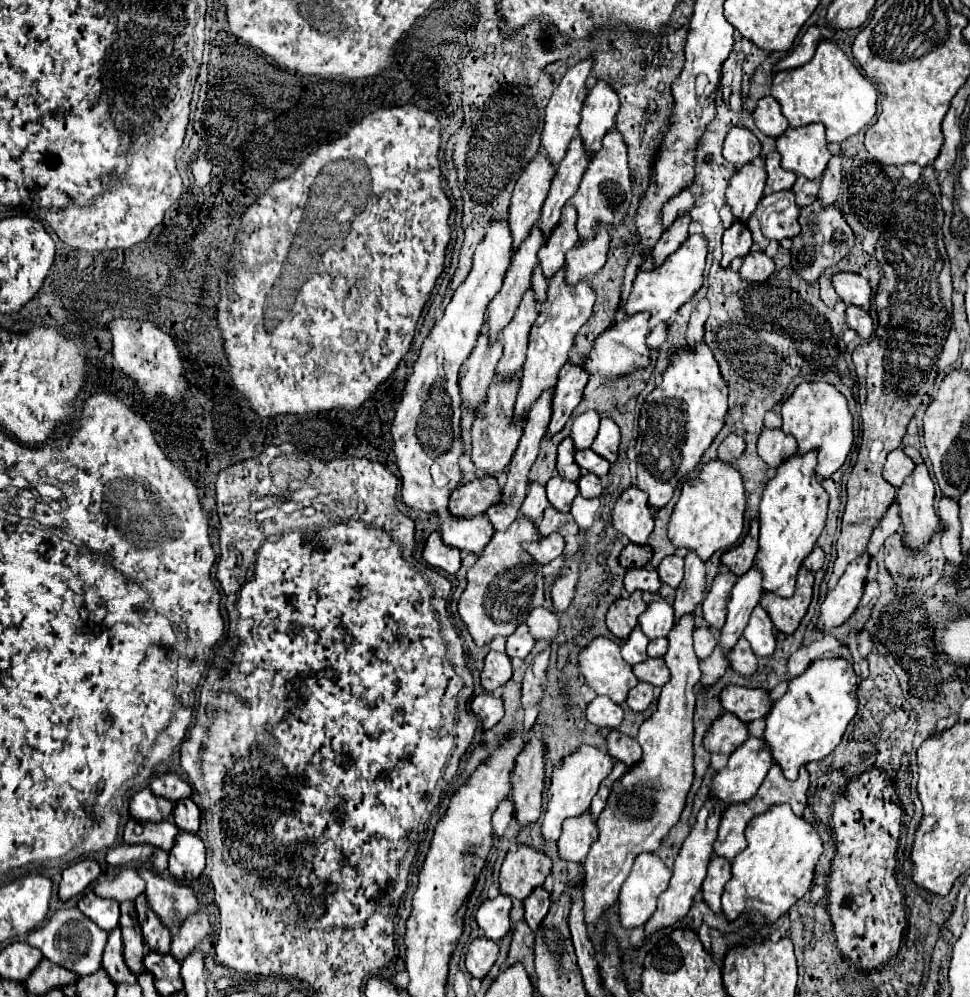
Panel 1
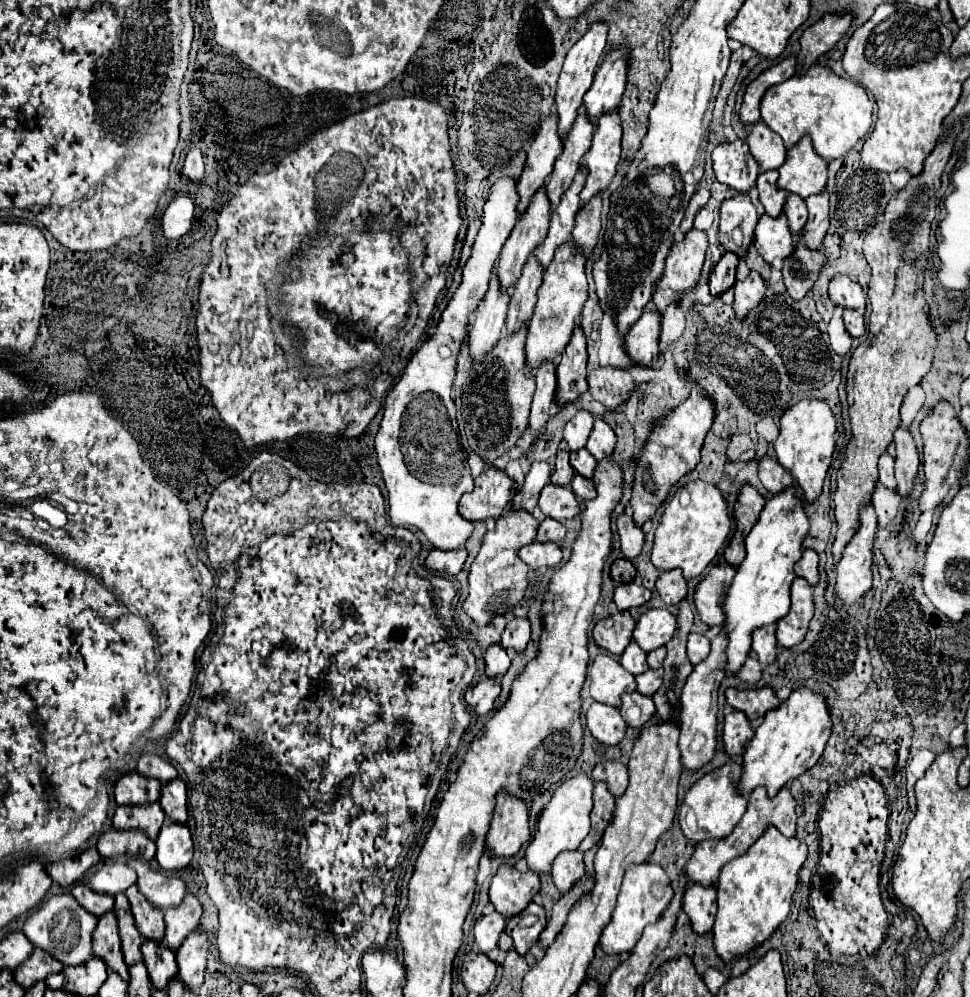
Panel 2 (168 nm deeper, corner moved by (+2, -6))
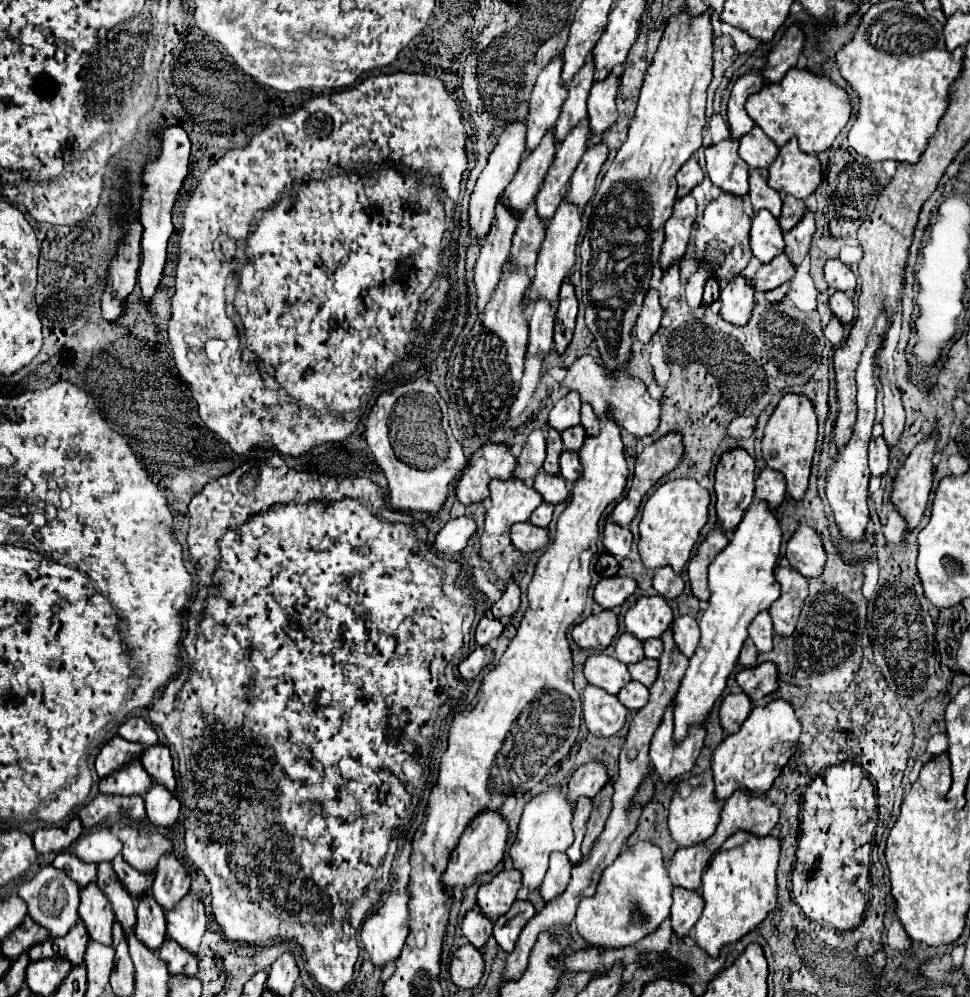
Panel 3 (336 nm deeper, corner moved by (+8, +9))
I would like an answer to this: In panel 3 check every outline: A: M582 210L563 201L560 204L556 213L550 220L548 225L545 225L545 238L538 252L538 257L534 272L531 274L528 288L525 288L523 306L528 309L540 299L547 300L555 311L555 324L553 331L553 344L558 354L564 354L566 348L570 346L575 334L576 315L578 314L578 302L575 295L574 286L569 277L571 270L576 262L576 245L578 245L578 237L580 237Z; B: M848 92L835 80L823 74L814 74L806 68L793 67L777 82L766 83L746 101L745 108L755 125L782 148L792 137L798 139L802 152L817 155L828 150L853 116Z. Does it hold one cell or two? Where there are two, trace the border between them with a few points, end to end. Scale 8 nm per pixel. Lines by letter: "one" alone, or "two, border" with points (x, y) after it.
A: two, border (568, 279), (559, 287), (559, 299), (556, 308)
B: one

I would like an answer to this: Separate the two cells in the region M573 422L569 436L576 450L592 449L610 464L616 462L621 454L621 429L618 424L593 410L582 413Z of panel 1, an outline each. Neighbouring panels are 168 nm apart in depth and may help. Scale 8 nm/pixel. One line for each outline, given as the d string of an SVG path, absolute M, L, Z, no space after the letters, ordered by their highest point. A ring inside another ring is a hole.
M588 410L574 419L571 426L572 434L569 436L574 441L576 450L591 449L592 442L599 430L601 418L596 411Z
M603 416L599 423L599 430L592 442L591 449L601 457L604 457L610 464L616 462L621 451L621 429L612 419Z

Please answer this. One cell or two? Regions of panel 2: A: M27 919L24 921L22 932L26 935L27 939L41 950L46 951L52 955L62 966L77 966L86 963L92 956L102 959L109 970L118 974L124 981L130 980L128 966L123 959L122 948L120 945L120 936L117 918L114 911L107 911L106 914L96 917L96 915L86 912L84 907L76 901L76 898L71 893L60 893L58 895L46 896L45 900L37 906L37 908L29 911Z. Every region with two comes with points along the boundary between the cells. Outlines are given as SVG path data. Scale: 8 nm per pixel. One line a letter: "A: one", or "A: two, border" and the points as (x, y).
A: two, border (98, 917), (91, 934), (91, 950), (93, 955)

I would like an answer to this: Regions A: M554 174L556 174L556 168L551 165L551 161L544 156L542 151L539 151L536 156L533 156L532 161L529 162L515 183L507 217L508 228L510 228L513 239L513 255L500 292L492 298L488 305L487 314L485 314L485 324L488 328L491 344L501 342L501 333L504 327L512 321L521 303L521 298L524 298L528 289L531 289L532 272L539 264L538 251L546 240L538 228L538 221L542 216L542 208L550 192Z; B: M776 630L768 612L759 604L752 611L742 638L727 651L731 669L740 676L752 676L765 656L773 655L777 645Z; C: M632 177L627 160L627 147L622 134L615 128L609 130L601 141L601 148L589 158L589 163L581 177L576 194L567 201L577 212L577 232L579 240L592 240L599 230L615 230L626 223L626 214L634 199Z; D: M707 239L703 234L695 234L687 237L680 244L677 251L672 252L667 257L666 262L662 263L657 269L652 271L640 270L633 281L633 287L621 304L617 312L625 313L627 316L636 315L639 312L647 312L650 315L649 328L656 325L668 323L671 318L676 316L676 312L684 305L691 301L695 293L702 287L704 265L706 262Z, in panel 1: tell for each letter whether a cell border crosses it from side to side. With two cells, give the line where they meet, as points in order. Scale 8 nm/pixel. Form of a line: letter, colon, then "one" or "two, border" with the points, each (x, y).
A: two, border (537, 224), (531, 228), (515, 252)
B: two, border (742, 636), (748, 641), (751, 651), (760, 659)
C: one
D: one

